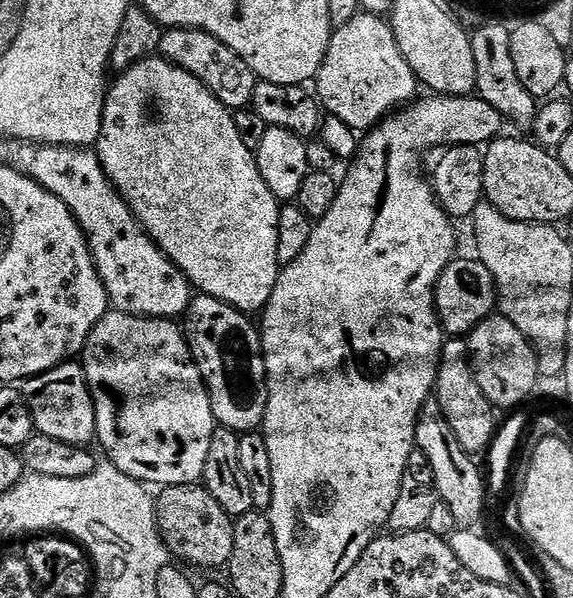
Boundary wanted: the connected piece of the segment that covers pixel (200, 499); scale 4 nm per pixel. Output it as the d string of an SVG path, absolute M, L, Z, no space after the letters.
M202 483L163 488L156 497L156 522L169 552L182 557L185 564L204 569L227 566L234 551L235 520L210 496Z

